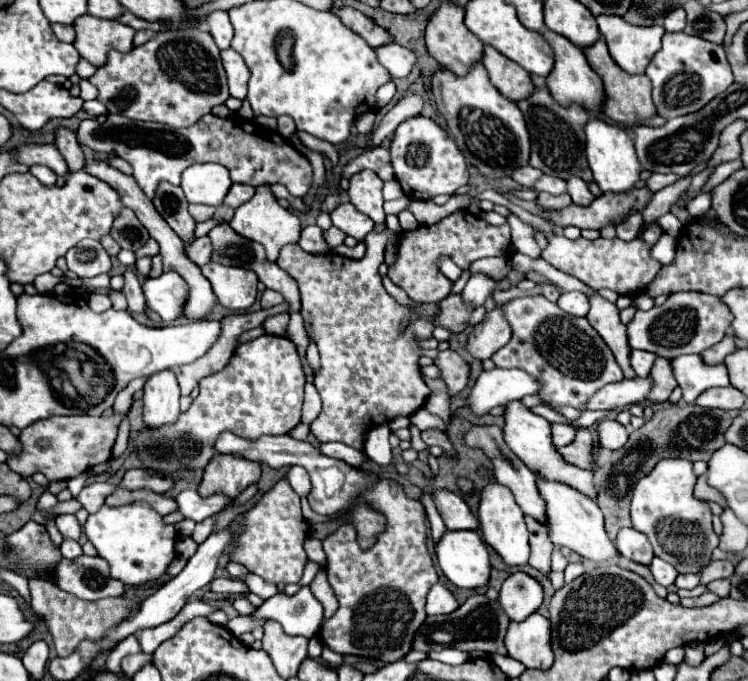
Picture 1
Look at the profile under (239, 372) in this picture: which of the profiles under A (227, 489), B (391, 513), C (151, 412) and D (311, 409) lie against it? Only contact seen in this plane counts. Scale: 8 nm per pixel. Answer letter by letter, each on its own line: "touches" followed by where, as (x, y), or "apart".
A: touches (210, 461)
B: touches (244, 438)
C: touches (164, 424)
D: touches (303, 401)

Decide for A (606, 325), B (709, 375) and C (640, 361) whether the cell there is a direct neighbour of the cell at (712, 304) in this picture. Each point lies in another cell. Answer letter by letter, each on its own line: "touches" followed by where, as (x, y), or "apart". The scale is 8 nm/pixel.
A: touches (627, 338)
B: touches (685, 353)
C: touches (645, 350)

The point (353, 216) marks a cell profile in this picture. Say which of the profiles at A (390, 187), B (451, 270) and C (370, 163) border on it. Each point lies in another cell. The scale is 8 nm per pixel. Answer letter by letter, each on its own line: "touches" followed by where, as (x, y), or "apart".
A: apart
B: apart
C: apart

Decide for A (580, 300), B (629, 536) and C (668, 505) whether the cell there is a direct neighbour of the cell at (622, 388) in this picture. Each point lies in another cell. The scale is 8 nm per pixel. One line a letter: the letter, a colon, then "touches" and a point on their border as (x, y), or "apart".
A: apart
B: apart
C: apart

